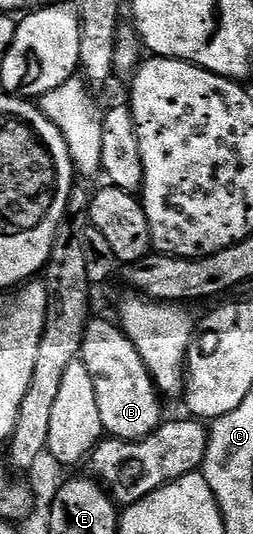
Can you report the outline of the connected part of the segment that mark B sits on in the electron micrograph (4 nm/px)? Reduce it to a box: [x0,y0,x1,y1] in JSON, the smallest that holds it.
[80,318,164,440]

